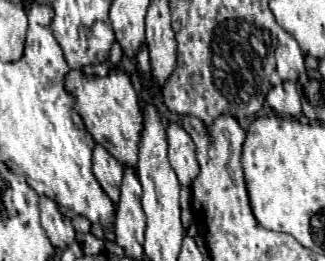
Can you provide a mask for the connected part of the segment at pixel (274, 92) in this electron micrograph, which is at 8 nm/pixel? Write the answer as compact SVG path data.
M284 81L286 86L282 83L275 85L266 96L266 104L270 106L276 113L299 116L302 113L302 105L300 98L302 94L298 91L296 83L292 81Z

